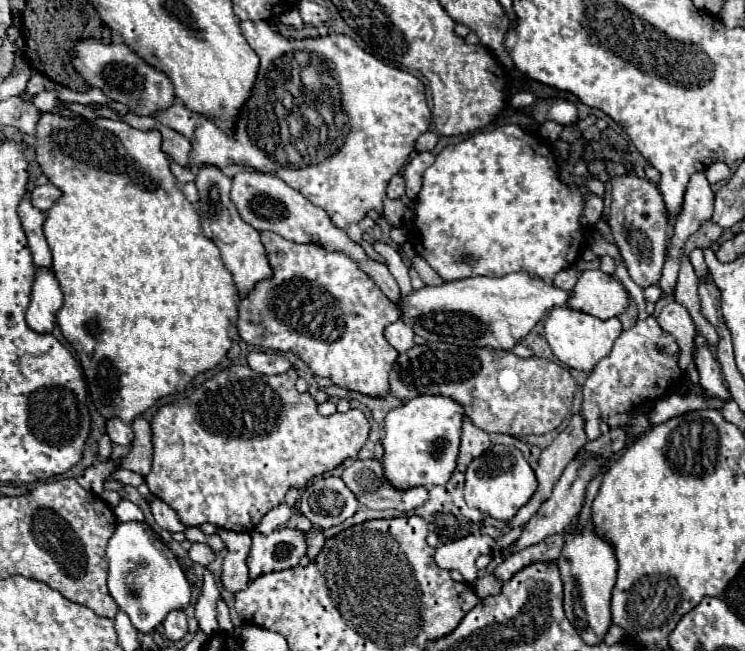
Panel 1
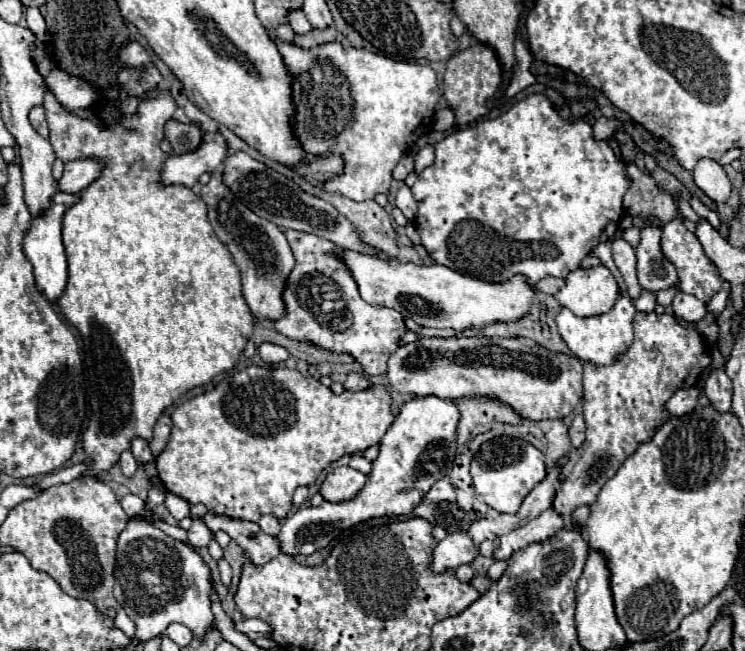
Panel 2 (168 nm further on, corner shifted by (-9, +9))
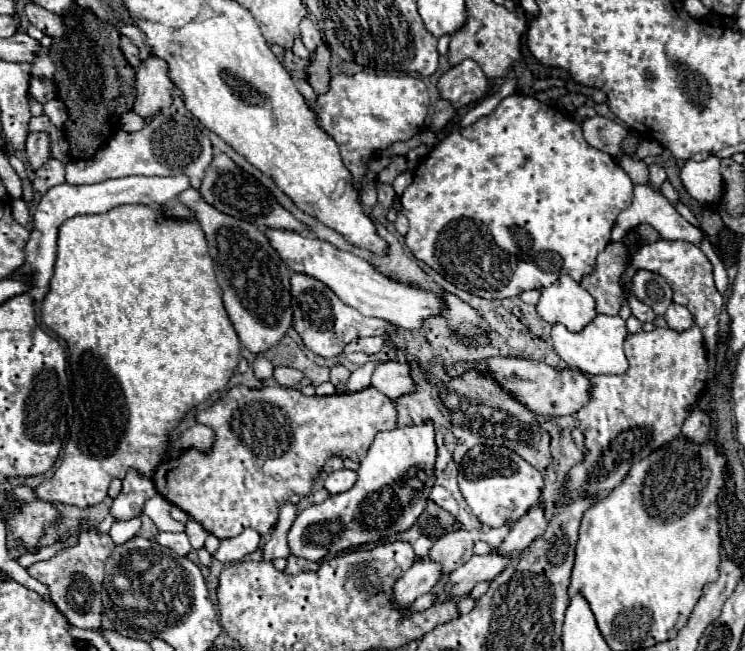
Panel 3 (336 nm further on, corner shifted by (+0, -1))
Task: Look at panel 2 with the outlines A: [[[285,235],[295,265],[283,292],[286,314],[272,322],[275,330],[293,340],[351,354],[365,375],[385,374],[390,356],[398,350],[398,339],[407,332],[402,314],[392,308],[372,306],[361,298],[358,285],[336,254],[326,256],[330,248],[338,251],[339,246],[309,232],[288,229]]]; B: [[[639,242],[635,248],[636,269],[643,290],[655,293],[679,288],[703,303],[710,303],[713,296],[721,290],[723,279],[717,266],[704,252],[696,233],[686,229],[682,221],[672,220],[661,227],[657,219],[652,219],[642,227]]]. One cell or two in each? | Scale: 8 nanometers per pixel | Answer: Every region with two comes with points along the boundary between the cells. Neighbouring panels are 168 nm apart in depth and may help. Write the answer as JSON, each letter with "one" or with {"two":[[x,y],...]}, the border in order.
{"A":"one","B":{"two":[[662,227],[659,240],[660,249],[662,254],[675,268],[678,287]]}}

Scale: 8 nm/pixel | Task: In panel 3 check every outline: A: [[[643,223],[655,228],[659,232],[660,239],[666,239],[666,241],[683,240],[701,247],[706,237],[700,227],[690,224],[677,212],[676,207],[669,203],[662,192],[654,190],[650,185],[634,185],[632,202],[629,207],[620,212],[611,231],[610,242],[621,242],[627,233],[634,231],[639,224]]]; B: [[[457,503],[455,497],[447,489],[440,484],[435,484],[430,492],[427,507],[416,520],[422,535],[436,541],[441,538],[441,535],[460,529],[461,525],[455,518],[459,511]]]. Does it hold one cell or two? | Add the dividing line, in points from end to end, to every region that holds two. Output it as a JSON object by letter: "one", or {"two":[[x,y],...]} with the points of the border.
{"A":"one","B":{"two":[[429,499],[446,509],[454,517]]}}

